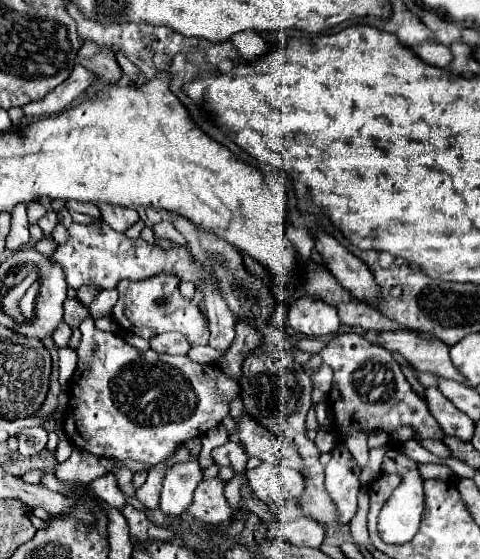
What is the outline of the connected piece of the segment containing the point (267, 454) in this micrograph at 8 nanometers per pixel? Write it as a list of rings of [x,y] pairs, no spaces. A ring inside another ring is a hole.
[[[244,415],[242,421],[238,423],[236,439],[244,445],[248,457],[258,457],[258,459],[272,463],[272,465],[286,461],[292,469],[304,471],[304,465],[302,465],[302,459],[298,459],[296,447],[288,445],[286,441],[280,443],[280,439],[274,433],[266,431],[262,425],[252,421],[248,415]],[[290,457],[292,457],[292,461],[290,461]]]

